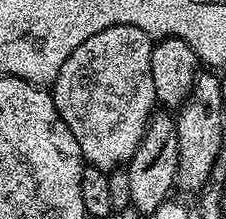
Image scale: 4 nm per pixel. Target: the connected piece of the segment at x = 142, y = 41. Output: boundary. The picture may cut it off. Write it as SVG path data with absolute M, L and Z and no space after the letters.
M115 25L90 35L78 51L62 63L58 79L50 86L54 107L78 139L85 162L105 171L127 166L142 143L144 132L157 108L154 79L150 67L153 38L133 25Z

